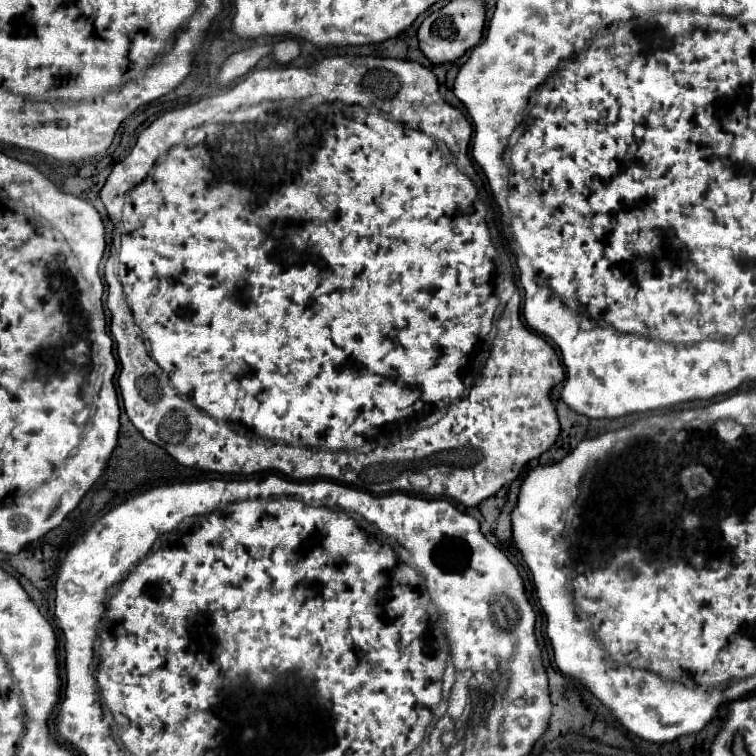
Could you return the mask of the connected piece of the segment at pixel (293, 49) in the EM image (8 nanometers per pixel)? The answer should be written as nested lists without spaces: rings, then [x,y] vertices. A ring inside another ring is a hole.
[[[284,39],[278,41],[272,49],[272,59],[278,65],[288,65],[292,59],[296,59],[300,53],[300,45],[294,39]]]

